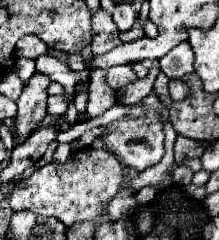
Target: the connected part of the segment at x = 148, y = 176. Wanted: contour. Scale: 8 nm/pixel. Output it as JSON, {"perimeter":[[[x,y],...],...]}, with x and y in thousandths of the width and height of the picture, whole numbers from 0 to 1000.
{"perimeter":[[[744,488],[744,521],[753,521],[753,646],[717,688],[689,692],[639,717],[607,754],[598,754],[598,788],[626,804],[644,779],[703,775],[726,792],[744,792],[790,771],[790,746],[776,704],[790,696],[790,596],[799,596],[799,538],[781,521],[772,496]]]}

